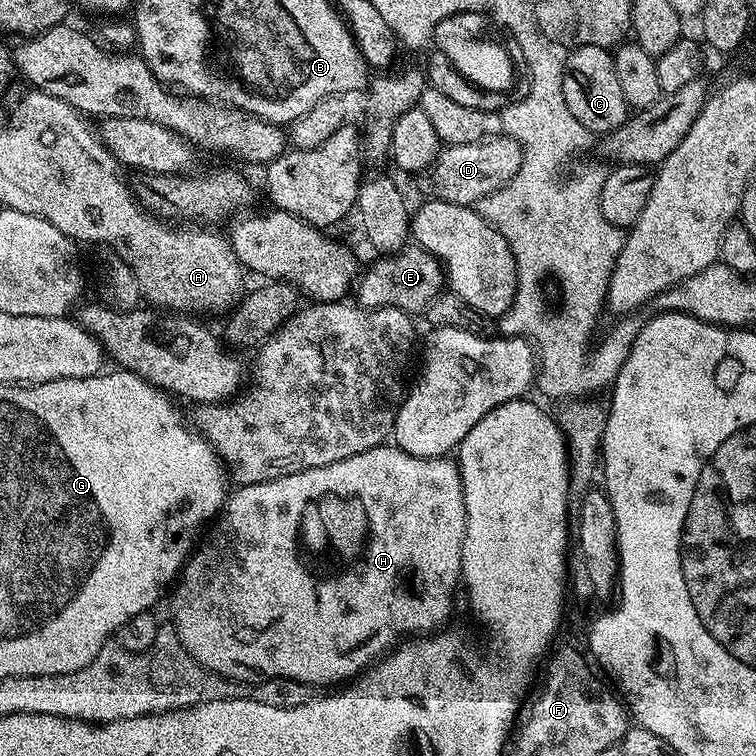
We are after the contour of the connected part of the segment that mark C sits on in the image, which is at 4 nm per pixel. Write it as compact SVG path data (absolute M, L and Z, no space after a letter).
M579 44L568 53L562 74L562 98L566 106L570 106L570 114L574 114L574 118L593 134L618 130L630 115L626 98L622 98L618 74L614 71L612 52L602 46Z

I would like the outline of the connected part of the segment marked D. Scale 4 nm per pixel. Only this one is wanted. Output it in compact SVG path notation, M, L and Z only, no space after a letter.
M493 134L482 140L441 147L423 179L429 197L454 202L458 206L476 206L482 198L506 187L521 166L522 150L516 139L507 134Z

